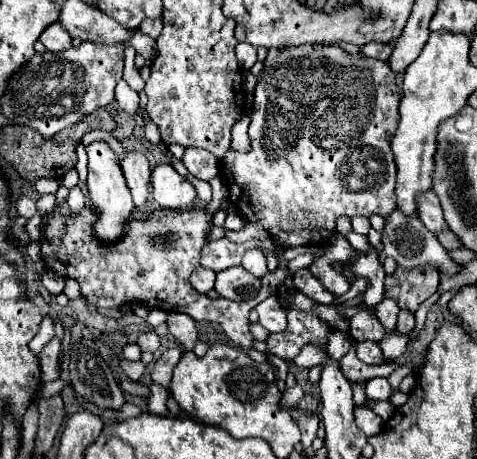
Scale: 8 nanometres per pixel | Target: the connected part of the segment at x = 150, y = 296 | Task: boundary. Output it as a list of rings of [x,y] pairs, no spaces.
[[[62,203],[60,209],[52,209],[46,217],[46,225],[40,233],[42,259],[46,267],[60,277],[74,277],[80,283],[82,295],[92,305],[118,307],[140,301],[150,309],[166,309],[168,313],[180,311],[190,315],[194,321],[220,323],[238,347],[250,349],[254,345],[256,339],[248,327],[248,313],[256,307],[256,303],[276,295],[276,285],[286,279],[284,261],[280,261],[280,269],[276,273],[262,277],[262,287],[254,299],[246,303],[228,301],[222,297],[212,301],[206,295],[196,293],[188,281],[200,261],[200,249],[206,245],[206,235],[210,229],[210,215],[204,207],[184,209],[184,213],[168,213],[168,209],[148,211],[146,221],[128,223],[128,233],[124,233],[124,241],[120,241],[116,249],[100,249],[100,245],[92,241],[94,219],[96,215],[92,209],[84,207],[78,217],[72,217],[68,205]]]

